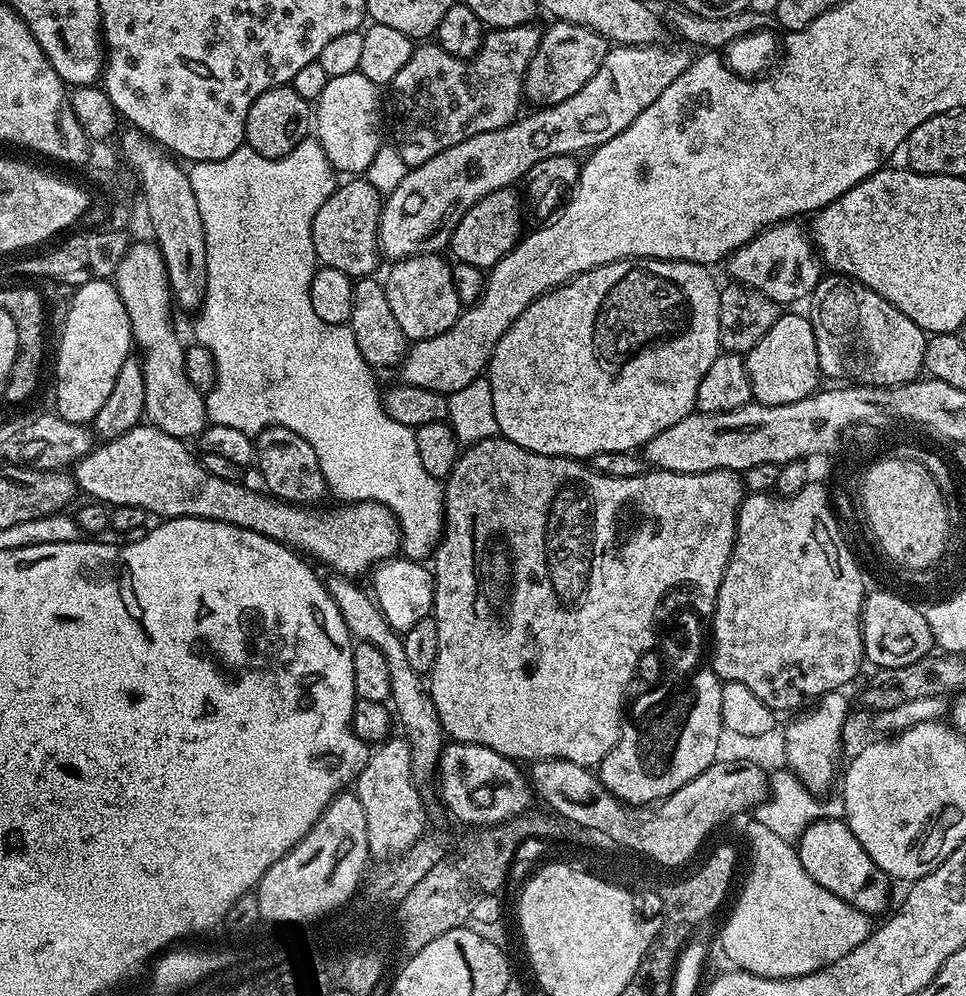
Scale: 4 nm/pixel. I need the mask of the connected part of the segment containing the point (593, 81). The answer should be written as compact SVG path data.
M616 46L609 47L597 72L576 94L557 104L541 107L538 111L541 112L536 112L533 116L521 115L505 128L463 139L457 145L440 151L434 158L411 167L406 178L395 187L394 191L387 193L381 205L379 218L381 253L394 262L425 253L429 249L428 239L435 236L448 218L462 217L482 197L502 188L512 188L515 180L516 183L523 181L530 166L534 166L534 162L542 162L542 158L569 156L568 148L571 148L574 154L581 154L584 151L587 153L597 148L599 144L614 138L622 130L626 130L626 126L630 126L634 118L638 118L638 113L632 110L632 96L616 94Z

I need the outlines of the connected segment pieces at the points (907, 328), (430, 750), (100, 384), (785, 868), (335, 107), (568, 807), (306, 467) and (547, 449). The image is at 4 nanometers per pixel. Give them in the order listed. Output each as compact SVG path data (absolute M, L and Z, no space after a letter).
M828 274L816 283L810 297L810 319L814 330L814 342L818 346L820 371L825 377L833 376L836 382L851 382L856 386L874 388L894 388L901 384L911 384L924 372L924 355L928 336L924 329L914 323L902 310L898 310L882 294L870 290L862 282L848 276Z
M332 574L329 577L326 580L326 595L338 606L350 634L361 644L378 646L378 650L382 650L382 654L386 658L386 664L390 666L390 682L392 683L390 704L398 717L399 727L400 724L404 727L403 739L407 740L410 746L410 766L414 782L418 786L425 786L424 784L430 783L431 780L433 783L438 772L440 752L446 743L446 733L440 725L429 689L426 687L425 681L424 684L420 681L423 680L421 673L414 671L410 666L410 661L406 658L401 633L388 624L379 604L367 591L364 593L356 585L359 583L355 579L339 574Z
M111 279L88 281L71 294L73 294L72 305L64 316L64 333L60 336L60 349L56 352L54 412L66 422L87 425L95 421L98 410L106 406L106 398L110 398L110 390L114 390L114 382L118 382L118 370L122 370L122 362L126 362L126 358L133 351L134 341L126 306Z
M752 836L752 844L756 844L756 872L752 872L752 880L748 880L746 889L742 890L736 897L736 905L732 908L732 913L728 916L728 921L724 924L724 929L720 932L720 948L724 951L724 956L728 960L737 960L739 967L744 970L753 967L752 960L760 960L759 971L764 974L807 974L809 972L817 972L819 968L825 968L828 964L833 964L838 958L842 958L846 954L850 954L860 944L861 937L859 935L852 936L848 940L848 916L855 917L857 910L851 902L838 898L838 894L830 894L830 890L826 890L826 886L818 886L818 882L814 882L814 878L810 874L806 874L806 870L800 872L803 868L800 861L800 853L789 841L775 836Z
M359 70L350 74L329 77L314 108L314 132L327 160L339 173L358 176L372 166L382 140L382 102L379 85L362 75Z
M533 760L531 761L530 767L532 769L527 769L526 775L528 777L528 783L532 785L532 791L535 793L537 797L540 796L545 800L547 807L551 809L553 812L557 812L558 814L562 814L563 818L571 818L573 820L580 820L583 824L591 824L595 828L603 828L608 833L612 833L612 836L616 837L616 841L622 840L623 843L620 846L621 849L630 850L633 847L642 848L645 852L652 852L653 856L656 856L656 859L663 860L664 863L674 864L677 861L684 860L685 856L688 856L689 852L696 847L696 843L698 839L703 839L707 841L709 839L710 834L708 831L711 828L716 828L719 826L723 820L728 820L731 816L736 816L739 812L744 812L747 810L755 809L757 804L761 804L763 800L768 796L768 782L770 779L769 773L765 771L765 769L761 768L756 764L749 763L732 763L732 764L711 764L710 767L705 770L702 774L698 774L695 776L690 782L686 782L682 785L678 790L674 790L669 796L664 797L663 800L653 803L651 806L629 806L624 803L623 800L618 799L618 797L614 796L610 790L606 790L604 788L604 784L600 781L599 775L590 773L591 771L585 770L581 765L575 764L574 762L570 762L569 760Z
M263 428L255 437L255 467L260 467L260 476L264 479L263 487L277 500L301 506L316 506L328 492L328 483L322 474L322 466L318 466L318 454L314 454L314 446L306 442L294 430L285 428Z
M615 260L581 272L568 283L553 288L537 300L532 300L530 306L526 306L526 310L522 310L520 317L509 326L506 334L502 334L486 369L486 379L494 394L494 418L498 422L499 435L538 454L591 458L600 452L631 452L643 449L644 444L654 438L654 434L662 434L662 430L674 426L674 422L690 415L696 408L696 395L702 378L706 378L706 370L714 366L722 351L718 338L720 288L708 272L711 271L705 265L691 264L685 260Z

